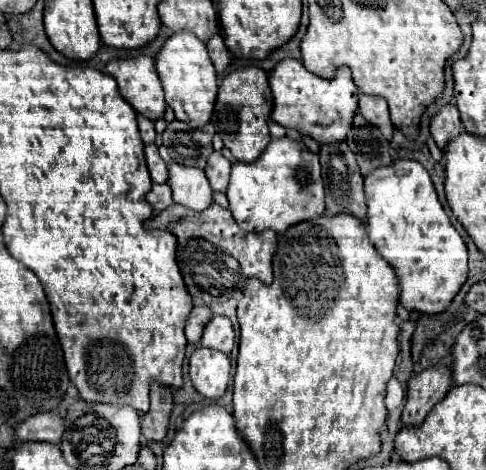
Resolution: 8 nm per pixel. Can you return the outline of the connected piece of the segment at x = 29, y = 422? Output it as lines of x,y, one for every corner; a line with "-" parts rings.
39,412
17,426
17,440
59,444
65,432
65,420
55,412

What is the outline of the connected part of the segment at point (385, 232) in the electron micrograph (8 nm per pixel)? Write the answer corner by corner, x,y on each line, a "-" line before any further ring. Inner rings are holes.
395,160
365,176
365,194
369,236
399,274
401,304
425,314
443,312
467,280
467,246
445,214
429,172
417,160

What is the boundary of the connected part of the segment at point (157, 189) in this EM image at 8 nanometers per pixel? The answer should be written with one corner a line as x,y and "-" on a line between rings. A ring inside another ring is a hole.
153,184
153,188
145,194
145,200
153,206
153,212
159,214
161,210
165,210
167,206
173,204
173,198
171,198
171,190
167,184

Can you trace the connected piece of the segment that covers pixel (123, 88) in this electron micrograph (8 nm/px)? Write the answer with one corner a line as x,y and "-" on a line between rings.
149,56
117,58
107,64
107,72
117,80
121,96
143,116
155,120
165,112
163,88

